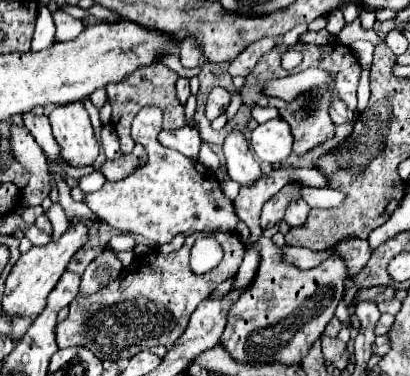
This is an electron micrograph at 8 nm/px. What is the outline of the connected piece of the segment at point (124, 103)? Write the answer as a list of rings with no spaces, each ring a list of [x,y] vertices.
[[[152,63],[150,67],[140,67],[134,73],[130,73],[126,79],[106,87],[110,105],[112,105],[112,125],[114,125],[116,133],[118,133],[118,137],[120,137],[120,147],[122,147],[124,153],[132,153],[134,141],[130,137],[130,123],[132,123],[134,115],[138,113],[138,109],[144,107],[144,105],[158,105],[162,109],[162,113],[164,113],[164,129],[168,129],[168,131],[180,129],[184,125],[198,127],[196,121],[188,123],[184,119],[184,107],[176,99],[176,81],[178,81],[178,73],[170,71],[162,63]]]

